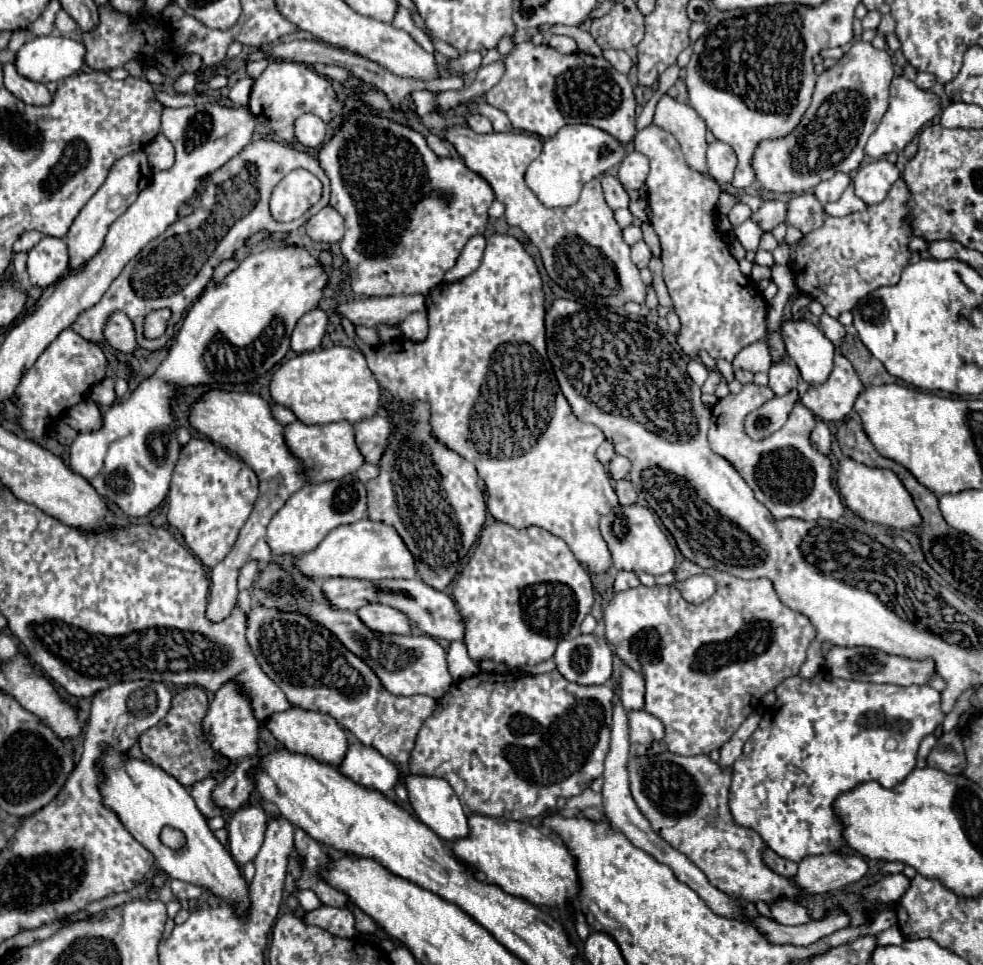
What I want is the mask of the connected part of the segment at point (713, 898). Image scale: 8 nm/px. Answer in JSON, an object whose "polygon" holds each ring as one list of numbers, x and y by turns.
{"polygon":[[616,701,616,703,614,703,614,721,612,721,610,753,608,753,608,757,606,757,604,787,602,787,602,795,604,795,604,805,602,805,602,807,604,807,606,819,612,823,612,827,620,829,620,831,626,835,626,839,628,839,634,847,646,851,646,853,652,855,656,861,668,865,668,867,674,871,674,875,676,875,680,881,684,881,686,885,690,885,690,887,706,901,706,905,708,905,714,913,718,913,718,915,722,915,722,917,728,917,728,919,742,919,742,921,746,921,748,917,742,913,742,903,740,903,740,901,736,901,734,897,730,897,730,895,722,893,720,889,716,889,714,885,710,885,710,881,706,879,706,875,704,875,686,855,678,853,674,847,670,847,662,837,658,837,658,835,654,833,654,829,650,827,648,819,642,815,642,811,638,809,638,805,634,803,634,799,632,799,632,795,630,795,630,781,628,781,628,769,626,769,626,763,628,763,628,749,630,749,628,711,622,707,620,701]]}

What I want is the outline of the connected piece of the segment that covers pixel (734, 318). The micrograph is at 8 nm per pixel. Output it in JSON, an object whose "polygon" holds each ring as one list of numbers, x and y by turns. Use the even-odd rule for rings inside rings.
{"polygon":[[656,125,636,133,634,149,650,159,650,175,646,179,648,205,652,211,650,223,662,245,664,281,682,323,680,335,676,337,682,351,690,357,698,357,698,351,704,349,714,359,732,361,746,345,766,341,772,359,780,361,784,341,780,333,768,333,766,329,766,301,752,279,742,275,728,243,718,233,716,203,722,193,720,185,712,177,692,171,674,135]]}

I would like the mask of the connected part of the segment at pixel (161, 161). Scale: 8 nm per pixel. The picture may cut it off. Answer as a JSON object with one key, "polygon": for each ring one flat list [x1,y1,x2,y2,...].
{"polygon":[[158,133,158,137,144,147,144,153,148,155,152,171,164,171,174,165,174,147,162,133]]}

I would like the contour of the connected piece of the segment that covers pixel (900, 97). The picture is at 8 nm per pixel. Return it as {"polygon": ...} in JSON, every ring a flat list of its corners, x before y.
{"polygon":[[902,75,894,77,892,85,890,85,890,107,884,113,878,129,870,135,870,139,866,143,866,149,864,149,866,155,872,157,872,159,880,159,890,151,900,153,916,137,916,133,940,113,940,109,942,109,940,107,940,97,936,93,918,89,914,85,914,81,910,81]]}

